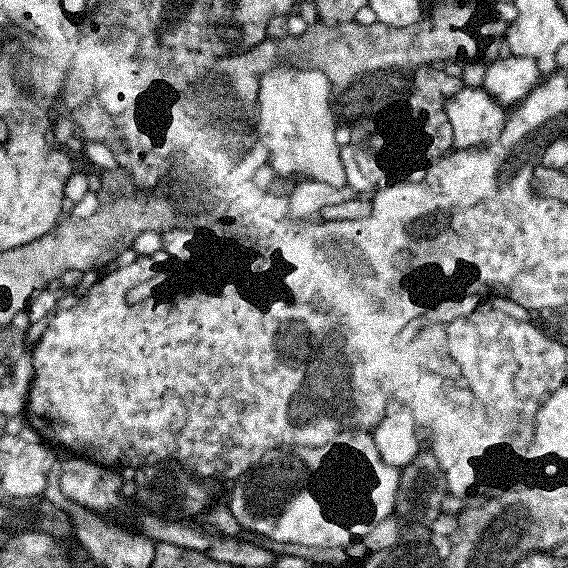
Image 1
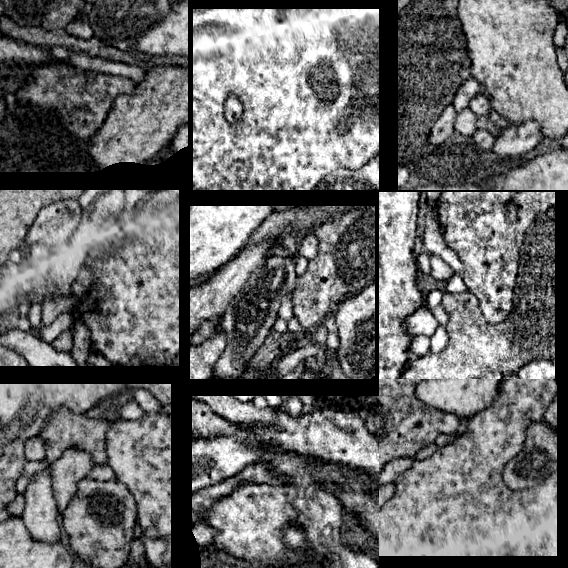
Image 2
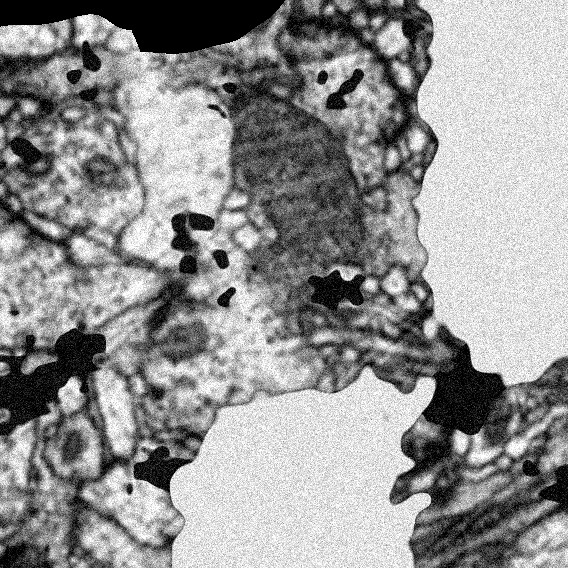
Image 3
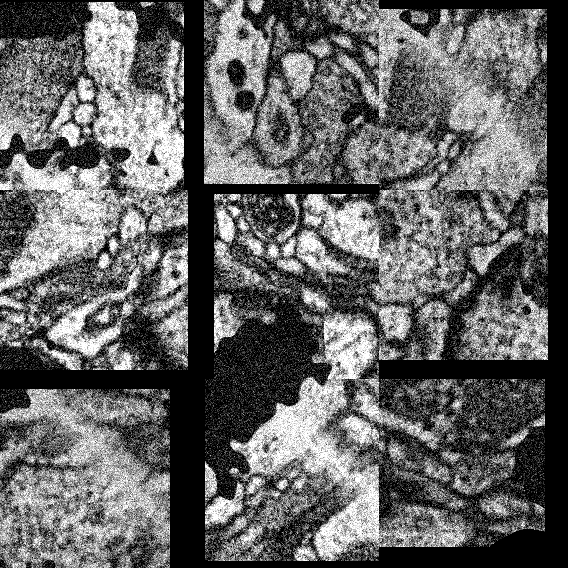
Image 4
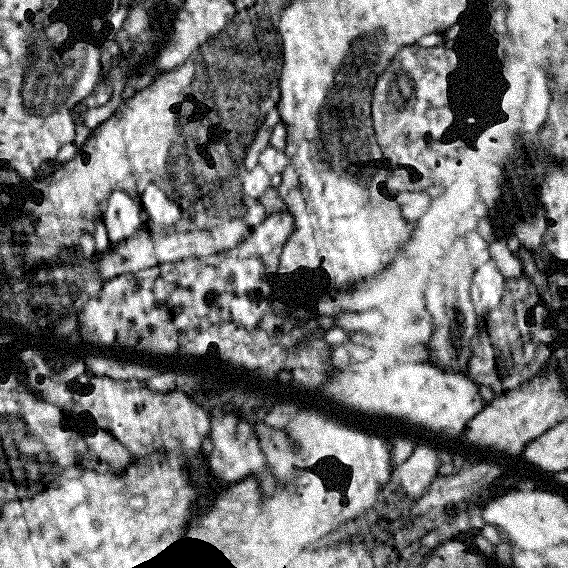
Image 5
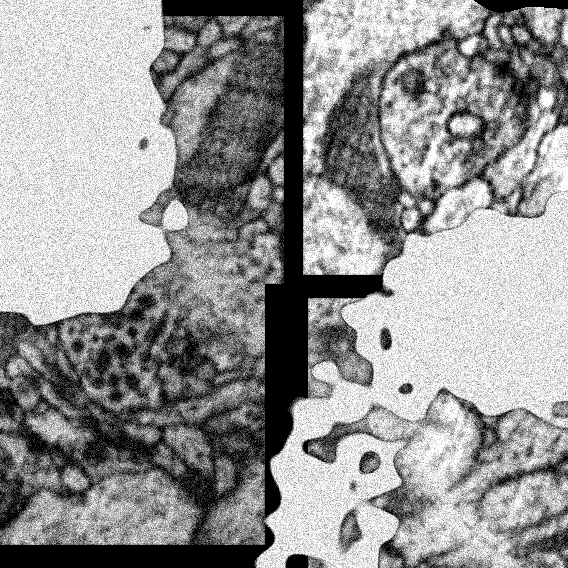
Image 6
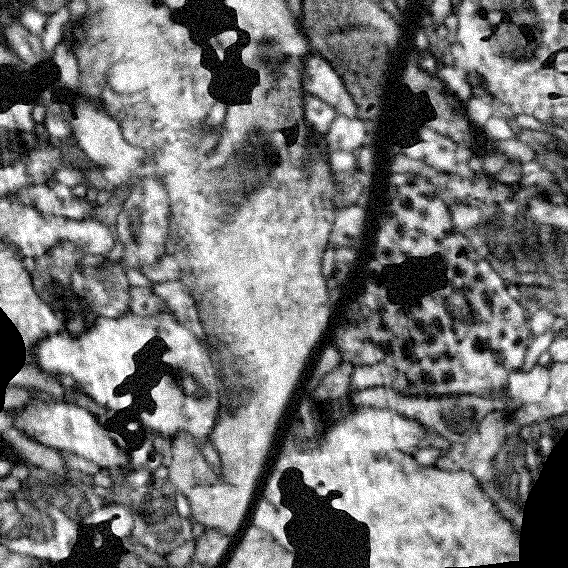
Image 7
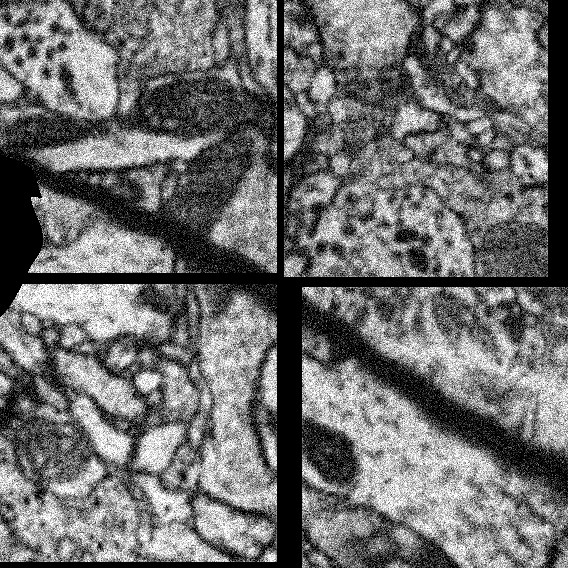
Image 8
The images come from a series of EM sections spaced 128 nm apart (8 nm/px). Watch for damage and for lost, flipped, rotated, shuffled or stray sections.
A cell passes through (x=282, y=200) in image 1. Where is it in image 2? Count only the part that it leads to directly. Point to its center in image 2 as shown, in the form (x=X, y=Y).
(x=485, y=140)

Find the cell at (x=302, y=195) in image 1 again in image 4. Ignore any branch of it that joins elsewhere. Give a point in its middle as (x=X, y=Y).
(x=95, y=175)

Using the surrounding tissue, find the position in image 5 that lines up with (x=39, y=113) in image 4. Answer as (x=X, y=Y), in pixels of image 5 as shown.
(x=230, y=162)

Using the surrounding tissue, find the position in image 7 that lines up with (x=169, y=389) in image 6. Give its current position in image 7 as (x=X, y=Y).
(x=391, y=350)

